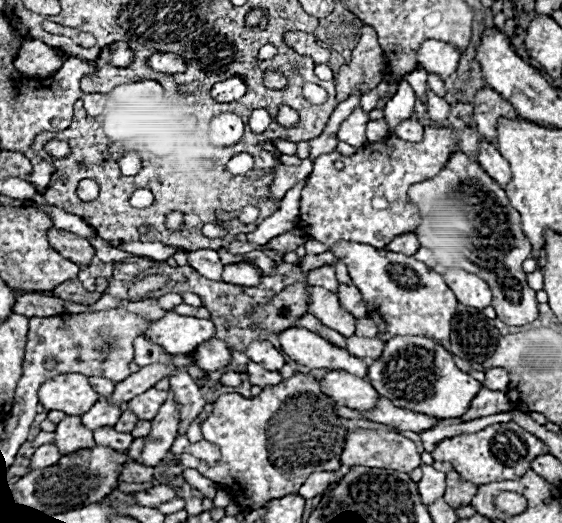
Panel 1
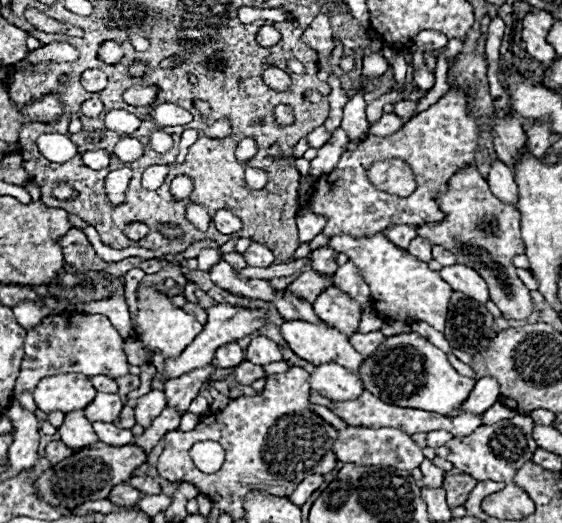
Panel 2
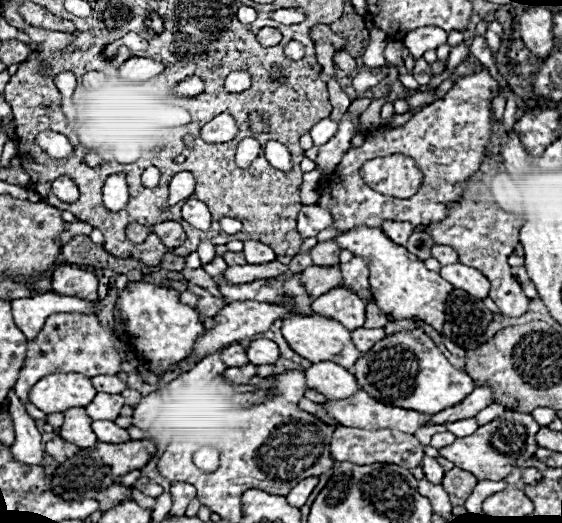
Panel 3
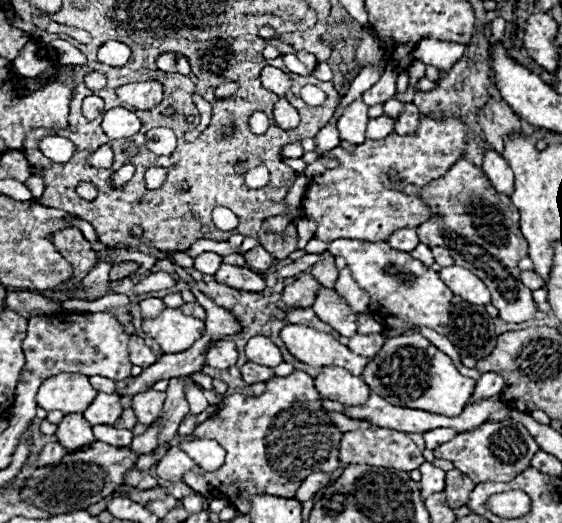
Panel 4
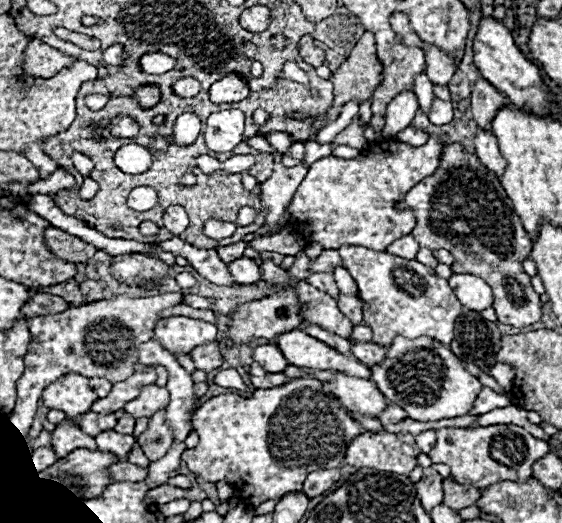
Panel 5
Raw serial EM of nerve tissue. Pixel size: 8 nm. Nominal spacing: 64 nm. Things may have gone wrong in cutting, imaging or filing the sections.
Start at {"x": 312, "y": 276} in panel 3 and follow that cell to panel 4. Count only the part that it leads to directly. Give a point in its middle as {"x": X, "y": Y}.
{"x": 302, "y": 292}

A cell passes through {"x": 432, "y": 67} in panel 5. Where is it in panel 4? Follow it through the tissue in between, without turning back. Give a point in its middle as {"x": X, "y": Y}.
{"x": 443, "y": 55}

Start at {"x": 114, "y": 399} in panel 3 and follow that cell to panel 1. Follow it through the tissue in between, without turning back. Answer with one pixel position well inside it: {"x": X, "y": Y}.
{"x": 103, "y": 415}

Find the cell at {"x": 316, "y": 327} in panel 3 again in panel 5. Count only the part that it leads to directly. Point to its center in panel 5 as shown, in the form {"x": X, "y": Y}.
{"x": 300, "y": 349}

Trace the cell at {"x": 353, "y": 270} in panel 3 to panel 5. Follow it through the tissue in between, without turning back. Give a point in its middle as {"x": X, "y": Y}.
{"x": 351, "y": 305}

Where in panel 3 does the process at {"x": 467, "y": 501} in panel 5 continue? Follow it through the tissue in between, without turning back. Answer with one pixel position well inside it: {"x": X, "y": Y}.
{"x": 459, "y": 484}

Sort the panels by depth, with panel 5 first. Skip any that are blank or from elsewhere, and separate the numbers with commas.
5, 1, 4, 2, 3

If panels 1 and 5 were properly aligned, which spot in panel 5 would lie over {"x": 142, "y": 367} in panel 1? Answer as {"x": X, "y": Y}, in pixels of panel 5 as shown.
{"x": 142, "y": 367}

